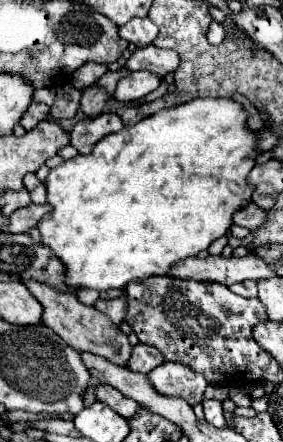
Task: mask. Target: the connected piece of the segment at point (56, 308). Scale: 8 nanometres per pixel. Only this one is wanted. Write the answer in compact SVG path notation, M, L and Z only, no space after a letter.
M29 280L23 282L31 294L41 302L43 306L43 324L49 326L55 334L59 334L71 348L75 348L77 352L93 352L97 356L107 358L113 364L125 366L129 356L131 356L131 344L127 340L127 336L119 330L119 326L115 326L107 316L103 316L99 310L85 306L81 302L77 302L77 296L73 292L61 292L61 290L53 290L51 286L37 282L37 280Z

